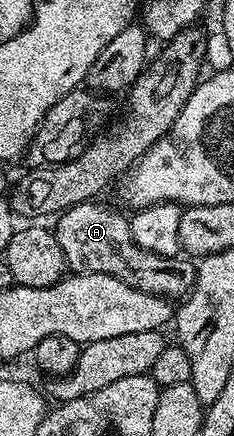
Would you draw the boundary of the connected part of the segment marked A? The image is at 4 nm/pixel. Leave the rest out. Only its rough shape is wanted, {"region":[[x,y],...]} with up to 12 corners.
{"region":[[88,202],[53,224],[68,269],[172,302],[196,261],[141,250],[130,219]]}

